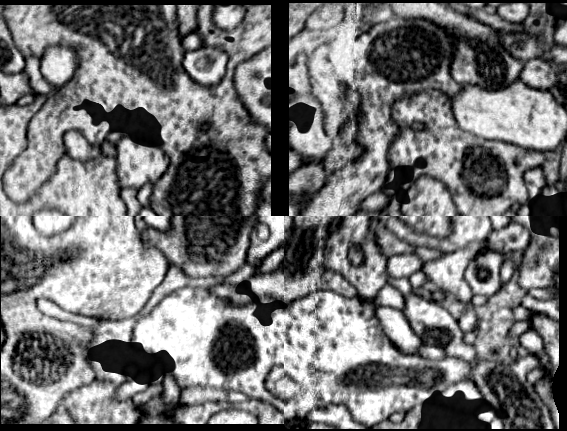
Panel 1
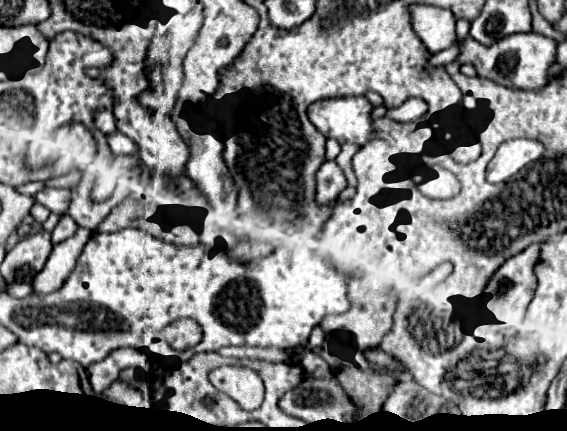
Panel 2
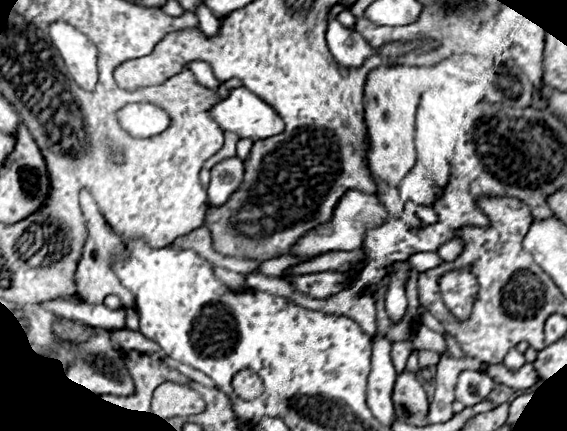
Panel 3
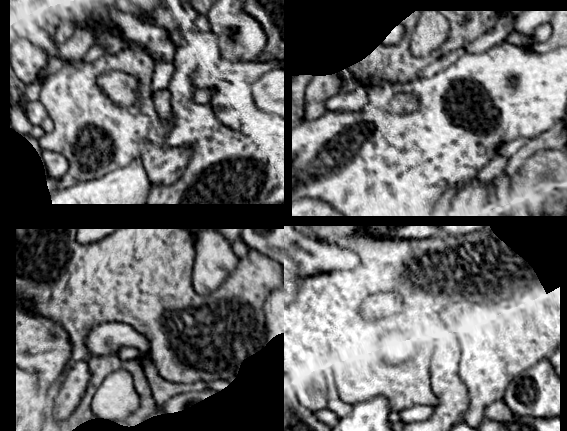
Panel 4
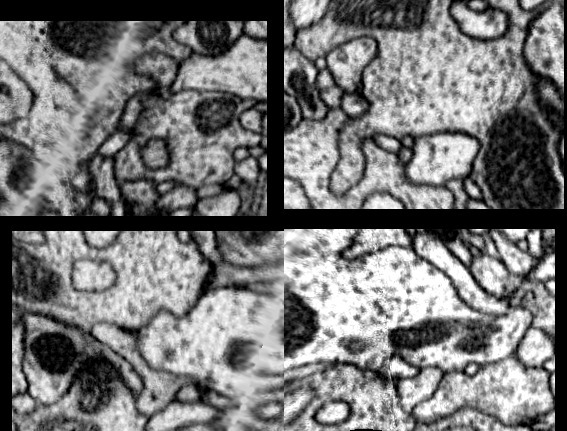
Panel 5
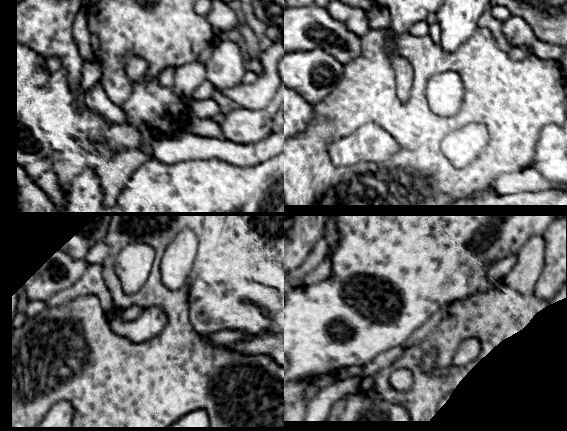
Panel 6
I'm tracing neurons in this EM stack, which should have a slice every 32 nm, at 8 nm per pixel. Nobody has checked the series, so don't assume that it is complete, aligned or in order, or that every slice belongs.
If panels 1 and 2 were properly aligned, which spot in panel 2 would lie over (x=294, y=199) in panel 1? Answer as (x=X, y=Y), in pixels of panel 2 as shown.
(x=201, y=144)

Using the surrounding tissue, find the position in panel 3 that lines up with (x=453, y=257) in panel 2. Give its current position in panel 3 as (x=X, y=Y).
(x=85, y=177)

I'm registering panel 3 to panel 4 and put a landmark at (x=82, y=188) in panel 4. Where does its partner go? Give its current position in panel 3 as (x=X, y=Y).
(x=566, y=288)

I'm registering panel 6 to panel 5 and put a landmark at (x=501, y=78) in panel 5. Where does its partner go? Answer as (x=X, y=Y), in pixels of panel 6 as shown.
(x=187, y=355)

